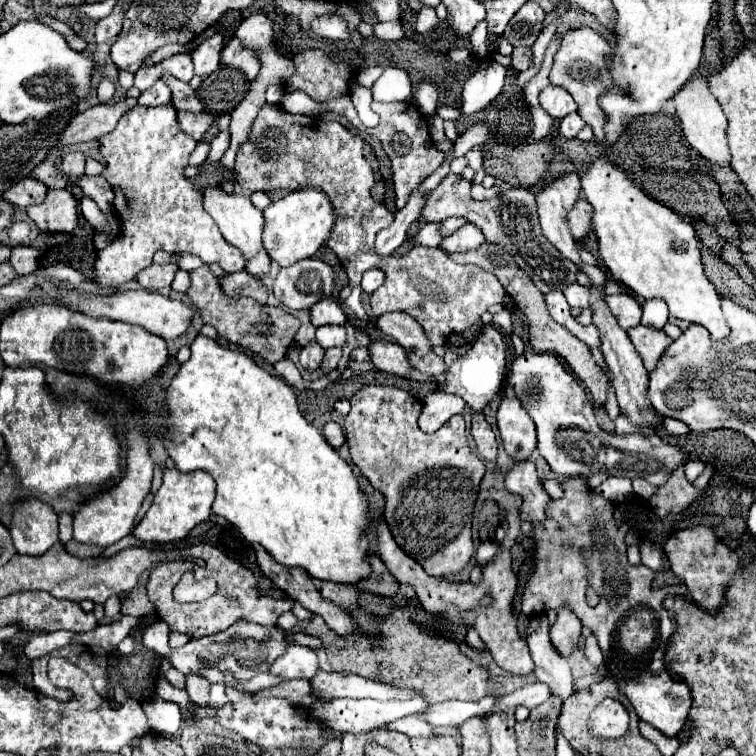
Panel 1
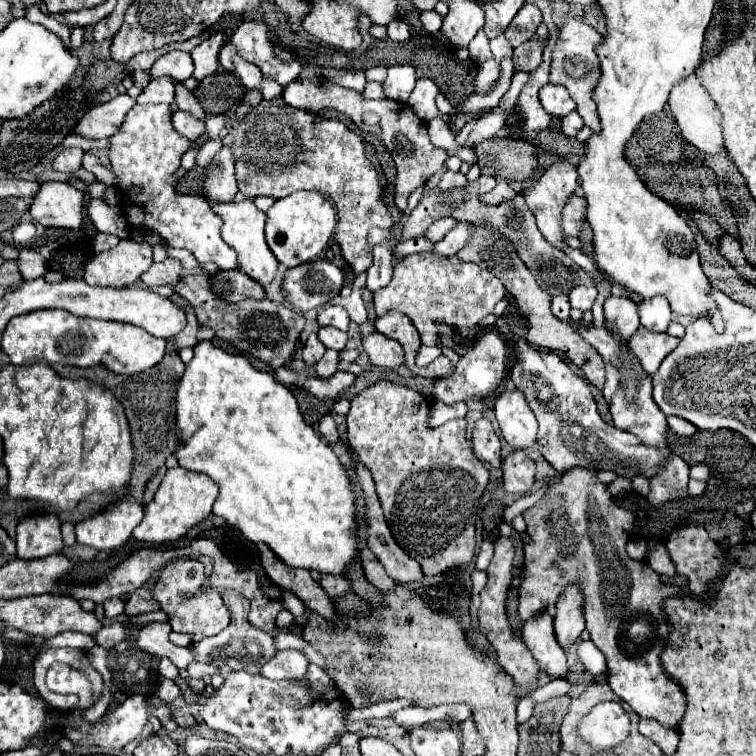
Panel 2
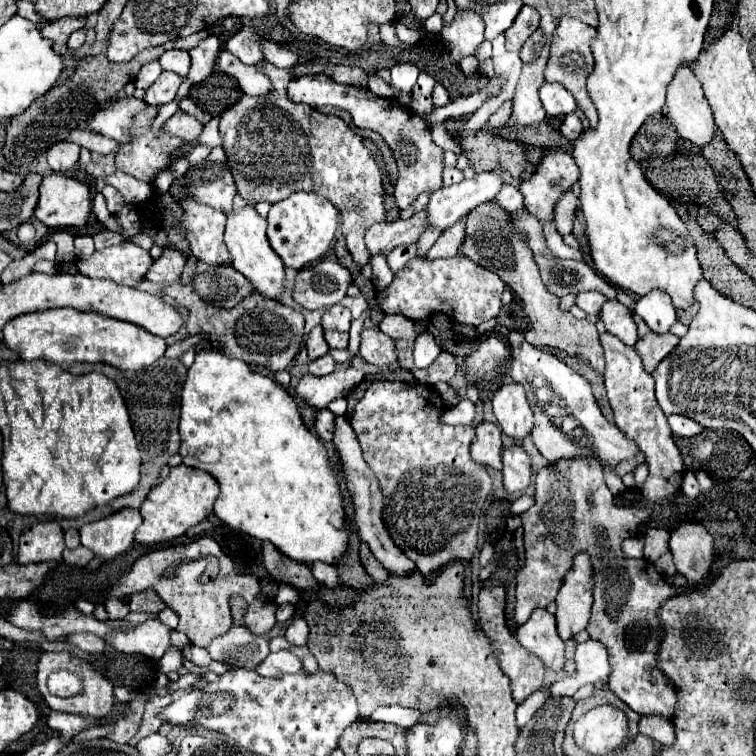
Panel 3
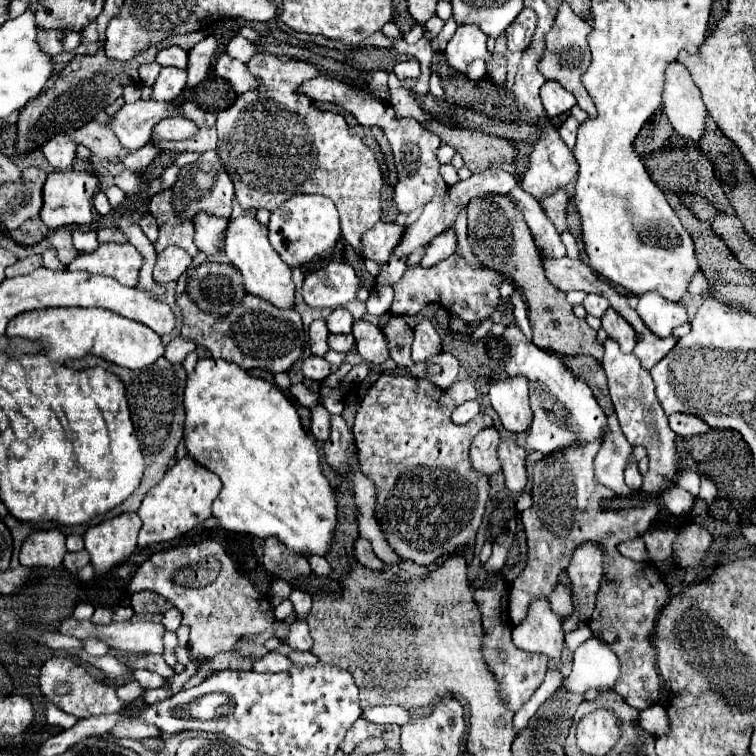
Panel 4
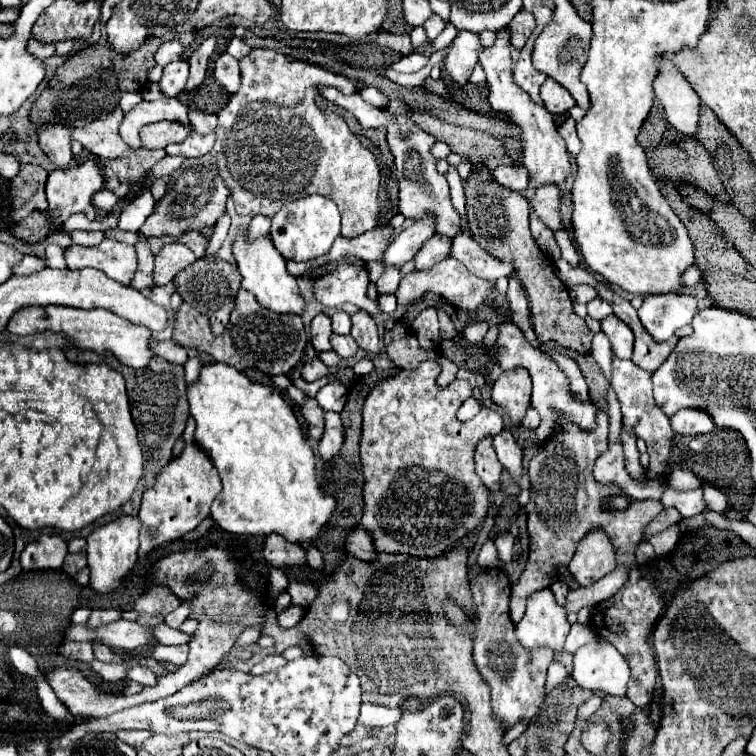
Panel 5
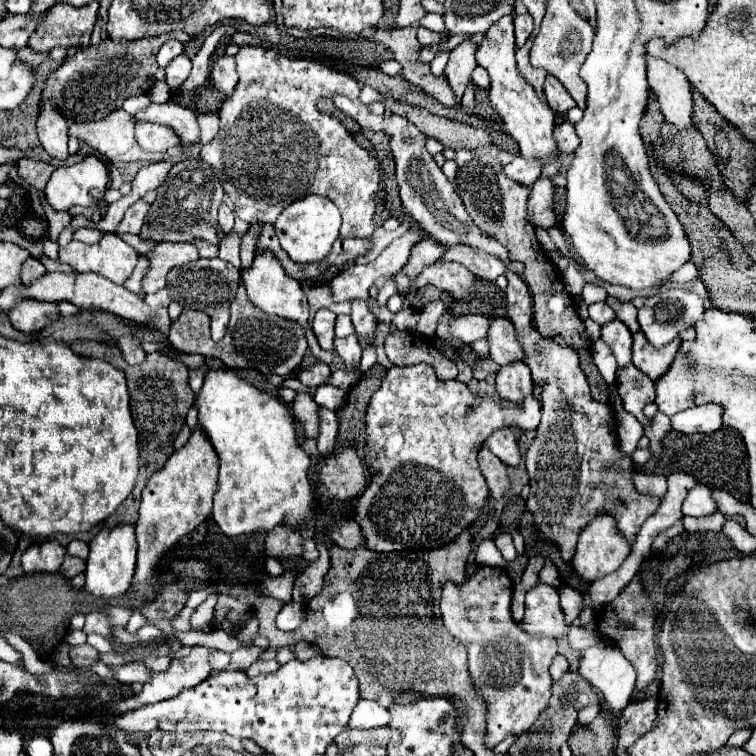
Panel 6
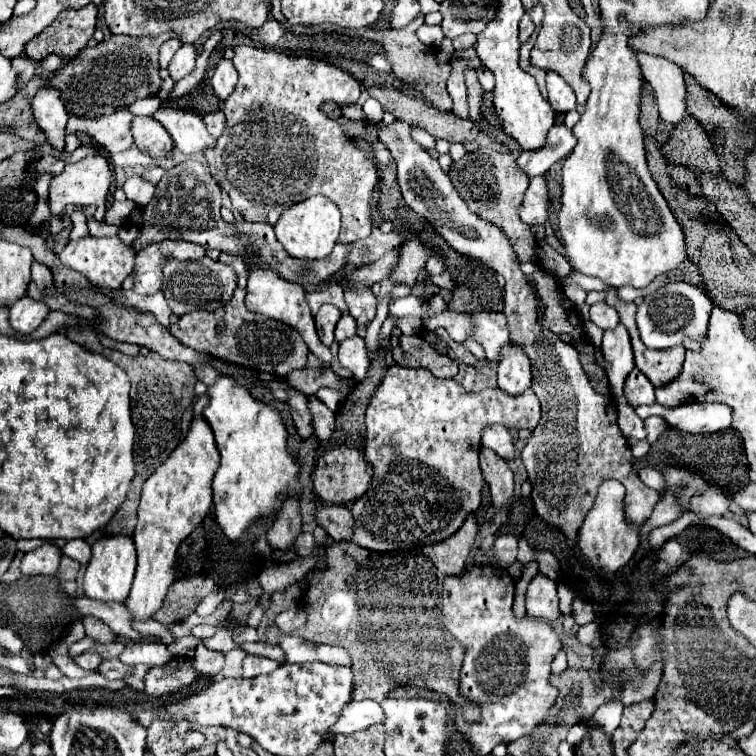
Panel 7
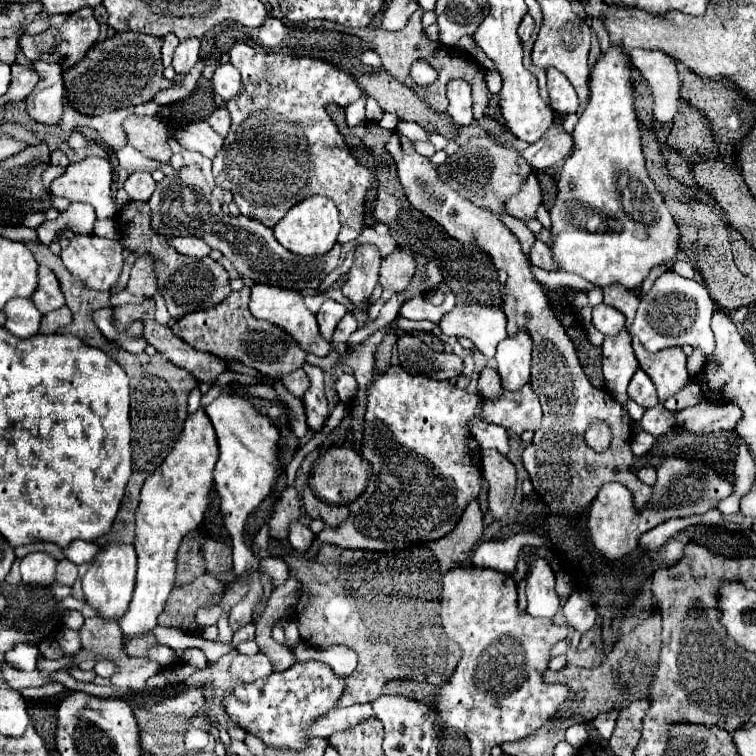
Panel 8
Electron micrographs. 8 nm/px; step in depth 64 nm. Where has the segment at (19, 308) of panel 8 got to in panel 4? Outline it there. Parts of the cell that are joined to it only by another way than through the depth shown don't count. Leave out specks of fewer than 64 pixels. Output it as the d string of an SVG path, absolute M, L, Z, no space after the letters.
M48 308L22 312L8 322L6 336L28 338L42 342L42 352L54 362L76 360L84 356L98 356L116 366L130 370L148 368L164 354L162 338L148 326L126 320L104 308Z

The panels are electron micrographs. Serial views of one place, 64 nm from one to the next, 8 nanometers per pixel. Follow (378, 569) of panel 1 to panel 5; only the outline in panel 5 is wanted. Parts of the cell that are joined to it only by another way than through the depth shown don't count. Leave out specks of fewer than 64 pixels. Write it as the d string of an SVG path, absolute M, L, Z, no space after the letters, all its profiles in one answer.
M356 528L356 530L352 530L348 534L348 538L346 538L346 550L352 556L364 560L364 562L374 562L376 560L376 548L372 544L372 538L370 538L368 532L364 532L360 528Z

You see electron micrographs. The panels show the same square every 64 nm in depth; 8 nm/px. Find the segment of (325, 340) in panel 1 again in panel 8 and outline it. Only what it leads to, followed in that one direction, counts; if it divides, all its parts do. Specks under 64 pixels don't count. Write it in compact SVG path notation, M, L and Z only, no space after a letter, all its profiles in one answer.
M397 316L394 322L356 348L348 348L344 362L352 368L356 382L368 392L362 456L370 462L374 480L348 506L348 522L338 530L326 526L314 538L312 546L316 548L320 544L336 544L342 548L382 552L402 550L446 536L454 530L470 500L478 498L480 492L480 446L470 436L470 422L480 418L516 434L540 426L542 408L528 384L518 392L502 392L496 400L484 400L480 394L468 394L448 380L434 380L420 374L412 376L400 365L391 365L386 374L374 374L374 353L394 326L411 332L434 330L438 324Z

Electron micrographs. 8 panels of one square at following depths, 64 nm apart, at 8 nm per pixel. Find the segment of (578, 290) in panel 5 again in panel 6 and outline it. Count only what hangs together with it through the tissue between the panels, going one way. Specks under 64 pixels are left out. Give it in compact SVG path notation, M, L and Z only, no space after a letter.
M584 284L582 292L580 292L580 300L586 302L586 304L592 304L592 302L598 302L598 300L606 300L606 290L602 286L596 286L596 284Z

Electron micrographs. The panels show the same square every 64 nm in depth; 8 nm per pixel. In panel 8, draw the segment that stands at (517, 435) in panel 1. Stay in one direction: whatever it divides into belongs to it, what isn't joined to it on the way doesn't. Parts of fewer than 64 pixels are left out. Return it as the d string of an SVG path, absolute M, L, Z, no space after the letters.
M520 332L514 338L506 338L498 344L496 362L500 382L504 390L520 390L530 382L530 358L532 358L532 340L526 332Z

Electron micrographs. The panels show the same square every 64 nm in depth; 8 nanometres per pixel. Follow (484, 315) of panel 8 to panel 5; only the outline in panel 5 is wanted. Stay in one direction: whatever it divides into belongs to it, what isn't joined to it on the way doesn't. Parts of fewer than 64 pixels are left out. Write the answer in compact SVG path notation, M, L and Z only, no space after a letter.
M508 322L500 326L500 334L494 348L498 354L498 362L504 370L526 368L532 378L532 406L540 414L540 424L532 430L530 438L526 440L530 448L542 448L542 444L546 444L550 438L564 432L564 424L576 424L586 432L592 432L592 428L596 428L596 412L598 412L596 404L592 400L590 402L580 400L572 392L570 380L564 376L560 366L552 358L548 358L542 350L536 350L532 344L528 344L528 340L520 332L520 328L516 328L516 324Z

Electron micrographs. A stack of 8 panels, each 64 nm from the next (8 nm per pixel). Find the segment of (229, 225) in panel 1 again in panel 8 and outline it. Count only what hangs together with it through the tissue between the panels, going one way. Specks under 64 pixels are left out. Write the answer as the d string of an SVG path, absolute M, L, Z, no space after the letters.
M252 284L252 294L250 294L250 302L248 302L250 312L256 318L268 320L280 328L284 328L288 334L292 334L298 344L302 346L302 350L314 354L314 356L328 356L330 354L330 342L326 342L320 332L318 332L318 324L316 324L316 316L304 306L304 298L300 292L290 290L290 288L280 288L280 286L272 286L272 284Z

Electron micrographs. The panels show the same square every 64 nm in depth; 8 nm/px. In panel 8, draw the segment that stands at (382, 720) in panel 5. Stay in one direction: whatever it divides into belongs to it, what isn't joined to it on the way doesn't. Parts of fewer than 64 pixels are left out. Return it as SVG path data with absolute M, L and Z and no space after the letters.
M370 702L352 704L348 708L334 708L326 715L326 718L322 718L314 726L310 726L309 732L313 737L328 738L334 732L348 730L370 718L374 718L374 710L372 710Z

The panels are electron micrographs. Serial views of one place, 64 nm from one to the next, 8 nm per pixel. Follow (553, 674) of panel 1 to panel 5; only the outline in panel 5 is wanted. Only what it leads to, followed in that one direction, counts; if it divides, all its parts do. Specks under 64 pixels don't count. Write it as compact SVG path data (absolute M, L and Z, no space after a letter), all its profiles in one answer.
M540 590L528 598L526 614L516 624L516 640L524 648L550 648L558 654L568 636L570 622L556 604L552 590Z

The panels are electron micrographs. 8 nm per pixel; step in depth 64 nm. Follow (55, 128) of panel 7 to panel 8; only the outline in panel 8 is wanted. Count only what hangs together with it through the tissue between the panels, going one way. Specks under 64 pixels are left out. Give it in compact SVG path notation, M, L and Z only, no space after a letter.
M34 62L34 70L38 72L40 80L34 86L32 94L26 98L26 110L36 122L44 126L58 126L64 108L62 66L56 62Z

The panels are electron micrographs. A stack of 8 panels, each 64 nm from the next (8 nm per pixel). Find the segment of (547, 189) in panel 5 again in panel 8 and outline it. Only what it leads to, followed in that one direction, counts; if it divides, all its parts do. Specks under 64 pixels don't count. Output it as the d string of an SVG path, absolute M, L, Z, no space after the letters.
M530 174L522 190L508 200L506 208L518 220L528 220L528 218L536 218L536 210L540 204L542 204L542 188L538 184L536 174Z

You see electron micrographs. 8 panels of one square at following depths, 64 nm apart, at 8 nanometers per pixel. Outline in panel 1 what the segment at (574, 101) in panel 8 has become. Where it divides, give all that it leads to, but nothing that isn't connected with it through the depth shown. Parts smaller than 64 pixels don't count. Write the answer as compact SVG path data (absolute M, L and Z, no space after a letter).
M552 84L540 92L540 104L556 120L568 116L570 112L574 112L578 108L574 98L564 88L552 86Z

